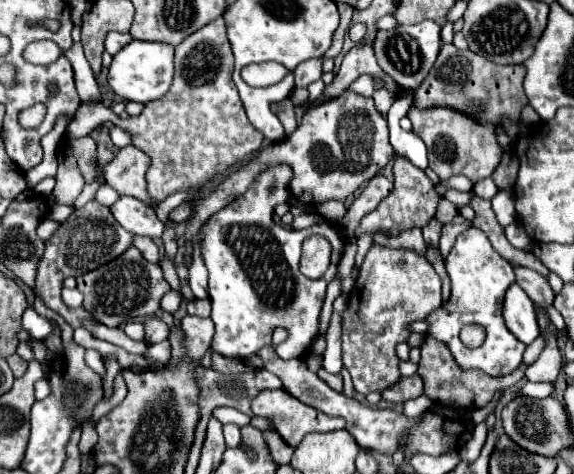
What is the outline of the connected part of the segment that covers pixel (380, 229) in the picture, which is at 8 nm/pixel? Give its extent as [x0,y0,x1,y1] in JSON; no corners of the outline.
[354,155,440,237]

